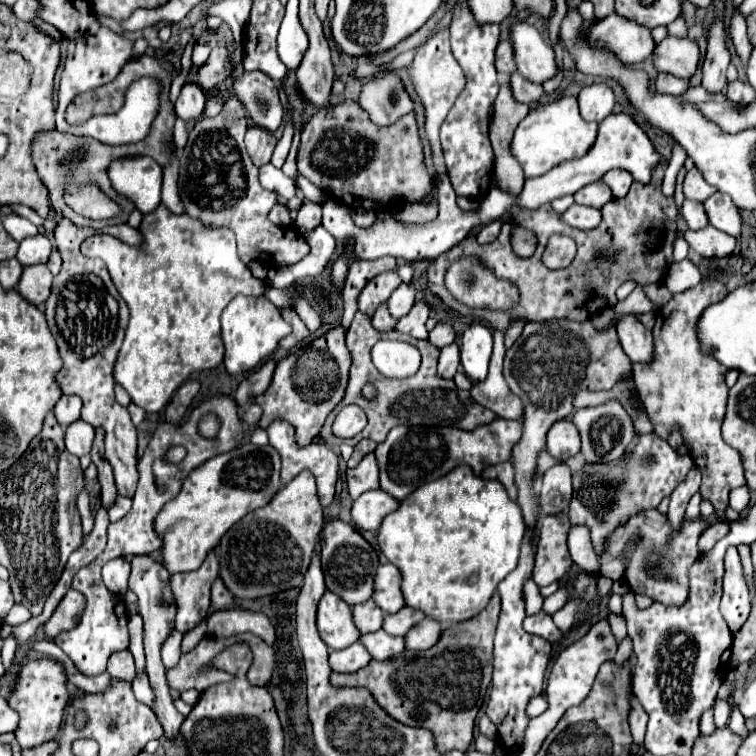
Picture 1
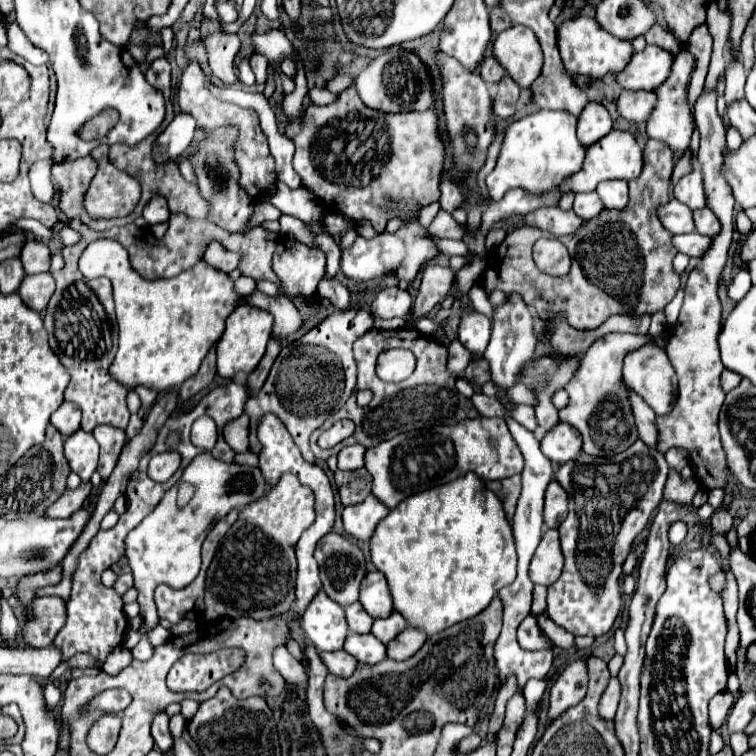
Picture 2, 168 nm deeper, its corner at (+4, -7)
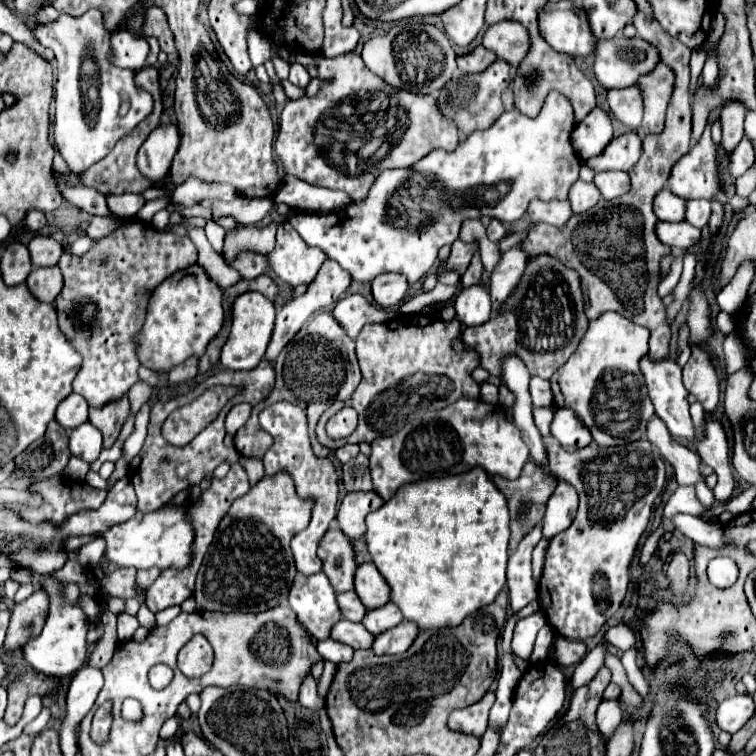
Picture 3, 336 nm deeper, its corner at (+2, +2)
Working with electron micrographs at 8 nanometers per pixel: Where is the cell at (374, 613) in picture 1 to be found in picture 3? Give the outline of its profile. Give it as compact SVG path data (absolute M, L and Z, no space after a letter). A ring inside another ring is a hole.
M346 591L338 595L338 605L342 609L342 617L348 621L362 621L366 615L366 607L362 605L356 591Z

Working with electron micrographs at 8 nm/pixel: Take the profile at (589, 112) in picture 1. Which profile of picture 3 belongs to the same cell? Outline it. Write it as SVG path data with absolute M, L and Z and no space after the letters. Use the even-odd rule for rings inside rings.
M594 107L574 129L572 141L578 157L586 161L588 157L594 157L602 153L604 145L612 139L612 121L608 113L600 107Z

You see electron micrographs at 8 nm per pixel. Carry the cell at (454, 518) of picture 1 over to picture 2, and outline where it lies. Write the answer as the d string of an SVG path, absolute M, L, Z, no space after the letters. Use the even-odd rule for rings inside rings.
M466 474L454 482L418 492L402 500L380 520L370 538L370 558L386 576L394 600L394 610L406 618L406 624L422 632L436 634L456 622L478 616L496 596L496 592L516 578L516 548L512 526L506 520L500 500L476 474Z

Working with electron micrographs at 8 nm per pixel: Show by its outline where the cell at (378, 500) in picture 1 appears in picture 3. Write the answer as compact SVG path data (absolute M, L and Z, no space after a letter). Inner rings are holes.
M360 491L360 493L348 493L338 509L338 523L346 537L360 539L366 533L366 515L372 511L378 511L384 505L382 497L376 491Z

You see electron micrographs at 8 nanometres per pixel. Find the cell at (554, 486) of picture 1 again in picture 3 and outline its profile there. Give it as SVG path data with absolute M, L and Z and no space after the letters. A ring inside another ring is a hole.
M558 479L558 485L546 503L546 513L542 519L544 537L552 539L556 533L568 529L568 525L574 521L576 509L578 509L576 489L572 489L572 485L568 485L566 481Z

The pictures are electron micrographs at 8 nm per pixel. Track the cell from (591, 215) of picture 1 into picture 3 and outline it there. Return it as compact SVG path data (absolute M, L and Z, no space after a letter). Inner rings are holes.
M532 201L528 207L528 215L532 219L532 223L548 223L548 225L556 225L562 227L570 217L572 217L572 209L570 209L570 201Z

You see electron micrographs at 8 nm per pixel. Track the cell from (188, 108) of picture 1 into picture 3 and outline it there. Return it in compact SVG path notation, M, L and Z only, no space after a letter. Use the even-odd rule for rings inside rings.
M176 123L160 125L150 133L138 151L138 169L154 183L162 181L180 147L180 129Z

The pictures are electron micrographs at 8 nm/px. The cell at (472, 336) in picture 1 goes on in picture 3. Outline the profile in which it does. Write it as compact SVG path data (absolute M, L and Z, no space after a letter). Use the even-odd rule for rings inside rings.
M472 285L468 289L462 289L456 295L454 309L456 309L456 319L466 327L482 325L492 315L488 291L484 287L480 287L480 285Z

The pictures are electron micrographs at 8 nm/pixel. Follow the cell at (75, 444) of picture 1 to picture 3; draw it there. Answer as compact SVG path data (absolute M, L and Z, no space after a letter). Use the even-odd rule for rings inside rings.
M82 423L70 433L70 451L86 463L96 461L102 451L102 433L92 423Z

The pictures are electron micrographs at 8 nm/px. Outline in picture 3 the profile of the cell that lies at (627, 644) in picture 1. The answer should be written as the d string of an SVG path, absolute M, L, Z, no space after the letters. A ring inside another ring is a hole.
M604 699L600 703L598 713L596 713L596 723L598 723L600 733L606 739L612 735L612 729L616 729L616 725L620 723L620 717L622 717L622 707L618 699Z

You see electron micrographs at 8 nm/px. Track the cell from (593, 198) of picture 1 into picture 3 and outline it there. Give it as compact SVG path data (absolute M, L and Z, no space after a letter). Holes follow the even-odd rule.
M576 181L576 185L570 189L568 195L570 203L572 203L572 211L574 213L584 213L590 207L594 207L600 199L600 191L594 183L584 183L584 181Z

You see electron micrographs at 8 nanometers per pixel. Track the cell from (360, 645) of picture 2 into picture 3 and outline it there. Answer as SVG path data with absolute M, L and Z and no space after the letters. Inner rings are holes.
M340 619L332 629L332 639L346 643L354 649L370 649L374 643L374 635L360 623L352 623L346 619Z

